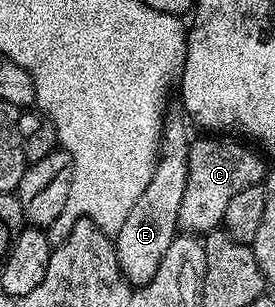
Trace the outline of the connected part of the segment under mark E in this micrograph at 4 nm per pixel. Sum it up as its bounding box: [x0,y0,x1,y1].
[113,118,189,288]

